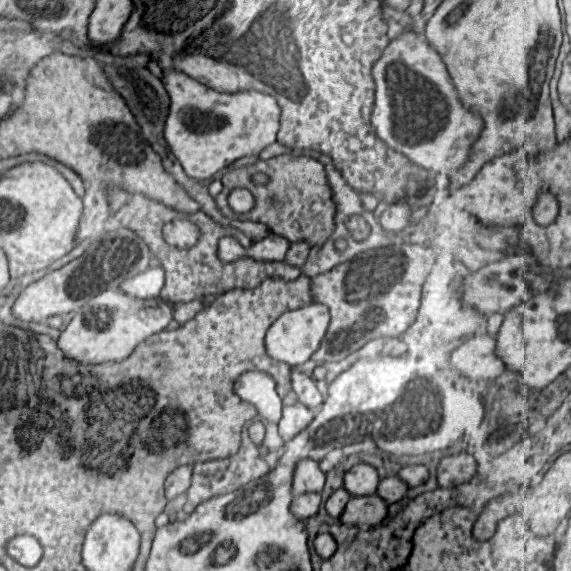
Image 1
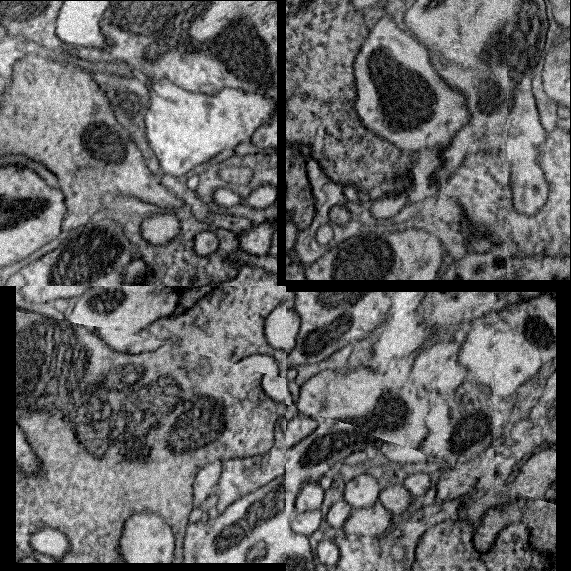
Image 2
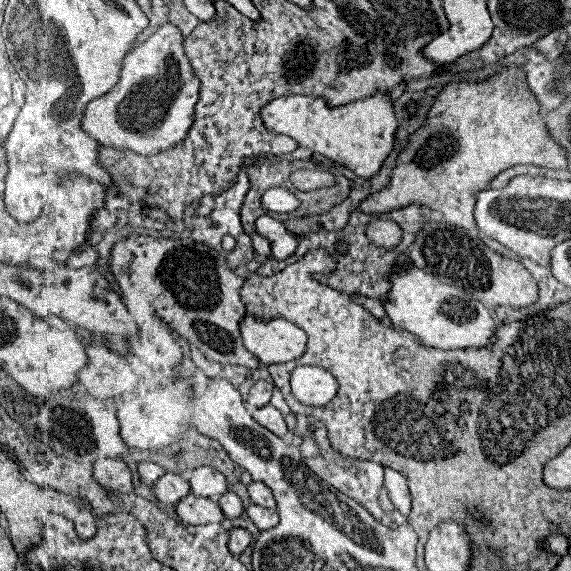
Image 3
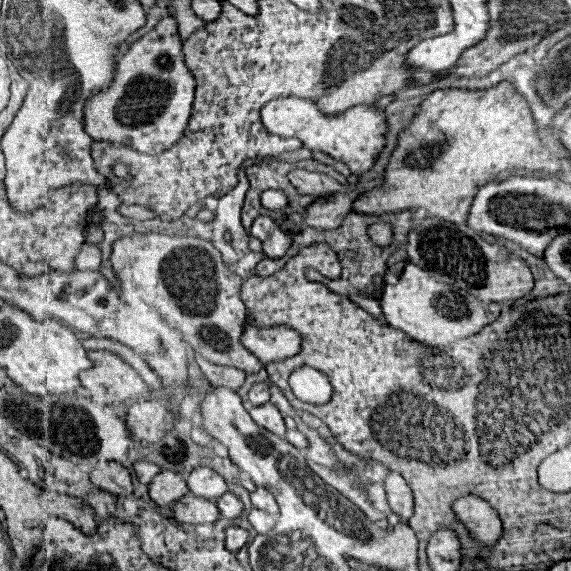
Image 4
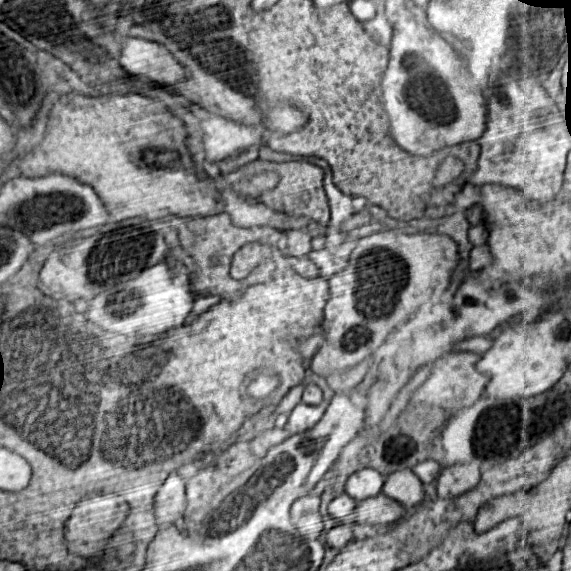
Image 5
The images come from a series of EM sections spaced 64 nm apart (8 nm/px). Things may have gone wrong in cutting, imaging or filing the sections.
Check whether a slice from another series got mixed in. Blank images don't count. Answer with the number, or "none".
none

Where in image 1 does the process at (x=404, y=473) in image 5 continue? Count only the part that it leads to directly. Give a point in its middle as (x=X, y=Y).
(x=392, y=490)

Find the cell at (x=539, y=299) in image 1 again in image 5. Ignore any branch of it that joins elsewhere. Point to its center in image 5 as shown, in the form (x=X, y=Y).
(x=528, y=360)

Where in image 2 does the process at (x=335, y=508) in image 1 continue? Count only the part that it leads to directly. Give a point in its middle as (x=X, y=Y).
(x=338, y=514)

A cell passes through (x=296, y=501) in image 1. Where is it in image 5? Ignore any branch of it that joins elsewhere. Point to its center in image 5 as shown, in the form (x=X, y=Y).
(x=310, y=527)

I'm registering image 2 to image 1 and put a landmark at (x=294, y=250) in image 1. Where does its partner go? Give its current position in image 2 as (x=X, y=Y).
(x=270, y=246)

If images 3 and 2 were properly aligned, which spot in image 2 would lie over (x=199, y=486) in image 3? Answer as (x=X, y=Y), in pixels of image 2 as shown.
(x=371, y=496)

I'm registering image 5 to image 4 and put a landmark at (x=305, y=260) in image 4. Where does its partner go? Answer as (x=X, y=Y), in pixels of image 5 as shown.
(x=265, y=260)

